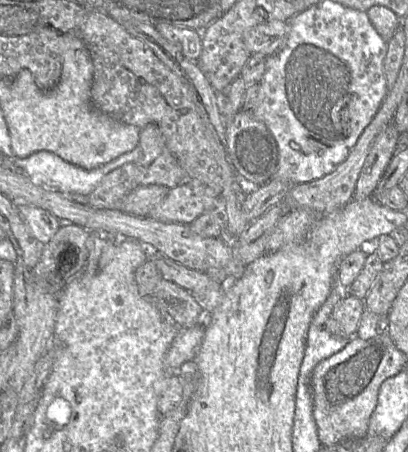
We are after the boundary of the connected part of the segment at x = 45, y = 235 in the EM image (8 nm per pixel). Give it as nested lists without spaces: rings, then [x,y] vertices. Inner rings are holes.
[[[16,205],[33,236],[44,246],[60,229],[61,222],[49,211],[32,205]]]

